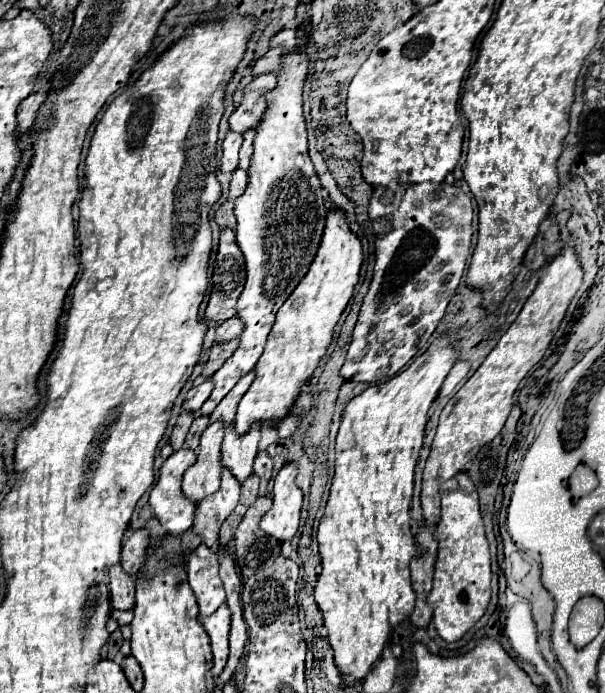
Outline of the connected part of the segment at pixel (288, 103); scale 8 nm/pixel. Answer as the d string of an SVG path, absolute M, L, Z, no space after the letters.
M298 31L296 47L290 53L284 53L280 57L280 71L276 73L278 83L272 91L264 93L266 97L266 111L262 119L256 125L256 137L254 137L254 153L250 157L250 169L248 169L248 187L244 195L240 195L234 203L234 215L236 215L236 243L246 259L246 283L240 293L240 299L236 301L236 315L244 323L244 331L240 335L238 349L232 353L232 357L226 359L226 363L210 377L214 383L214 391L208 397L208 401L202 405L200 413L210 415L214 407L228 395L228 391L244 377L252 367L256 365L258 357L264 351L266 337L274 325L274 315L280 309L280 305L288 299L292 289L300 283L300 279L306 275L320 237L324 229L324 215L326 215L326 205L324 205L324 193L322 185L318 181L318 175L312 167L310 155L308 155L308 141L306 141L306 123L302 115L302 87L308 75L308 43L310 37L306 31Z

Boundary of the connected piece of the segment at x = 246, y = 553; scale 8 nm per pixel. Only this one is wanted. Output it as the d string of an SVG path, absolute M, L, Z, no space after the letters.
M258 497L242 517L236 535L234 535L234 549L236 549L236 563L242 577L252 577L254 573L270 567L274 559L280 555L280 543L268 537L260 529L260 517L272 507L268 497Z

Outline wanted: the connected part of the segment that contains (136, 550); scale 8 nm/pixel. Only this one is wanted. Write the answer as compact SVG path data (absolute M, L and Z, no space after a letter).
M142 527L142 529L136 529L132 533L130 539L124 541L122 545L122 567L126 573L138 573L144 559L146 559L146 551L150 547L150 535L148 535L148 529Z

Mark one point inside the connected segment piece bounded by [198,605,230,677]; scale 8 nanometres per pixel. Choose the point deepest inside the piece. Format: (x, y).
(216, 625)

